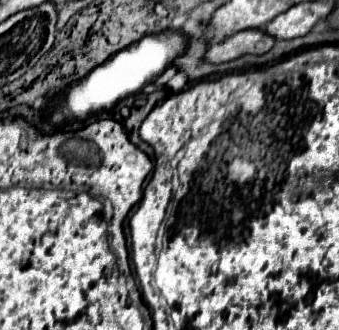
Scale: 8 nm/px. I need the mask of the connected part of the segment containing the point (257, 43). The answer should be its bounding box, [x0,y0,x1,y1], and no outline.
[204,30,274,64]

